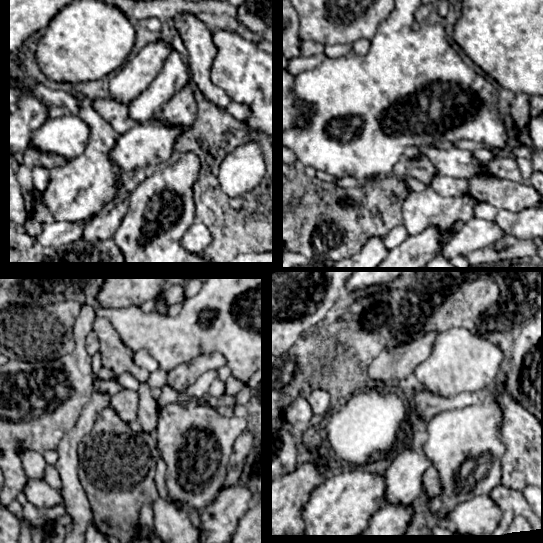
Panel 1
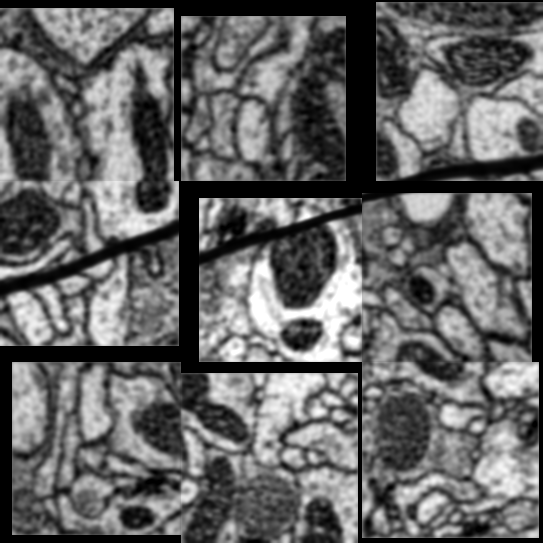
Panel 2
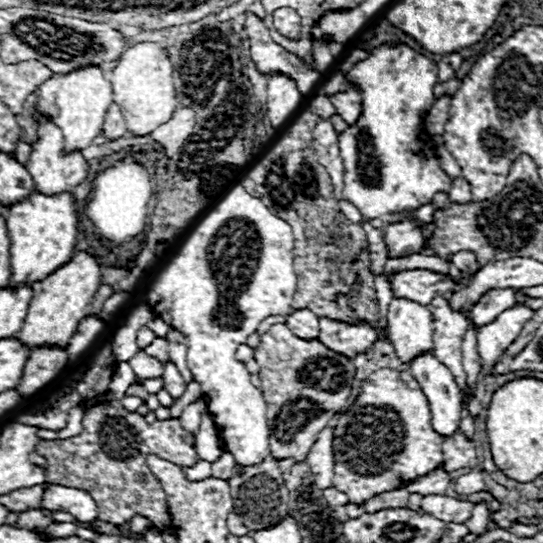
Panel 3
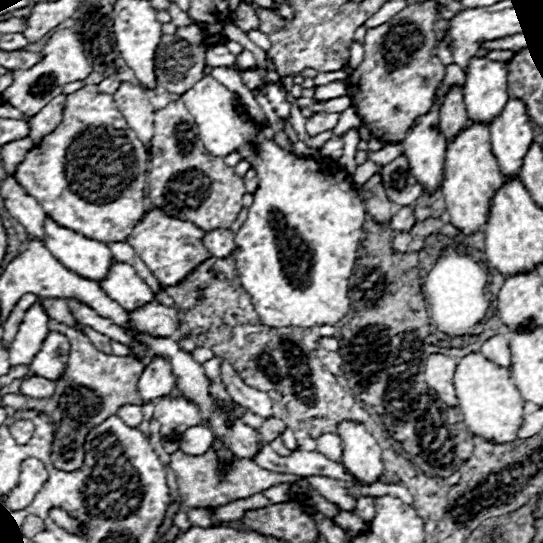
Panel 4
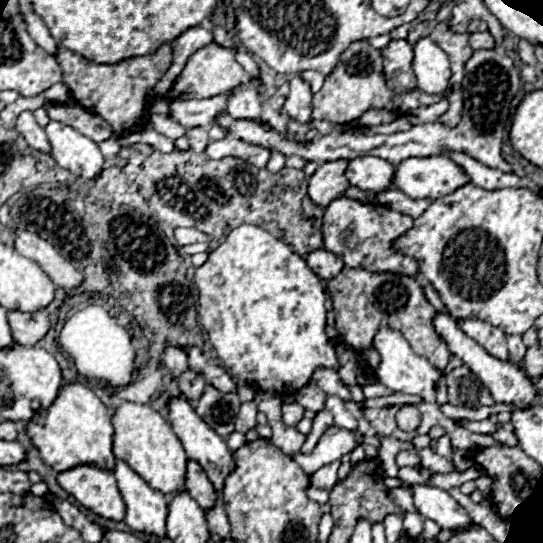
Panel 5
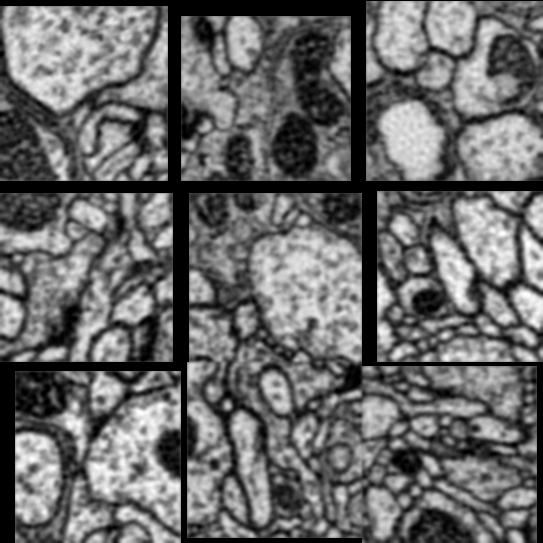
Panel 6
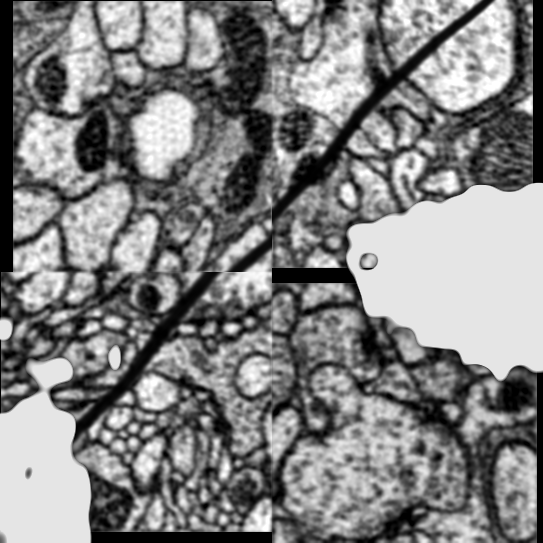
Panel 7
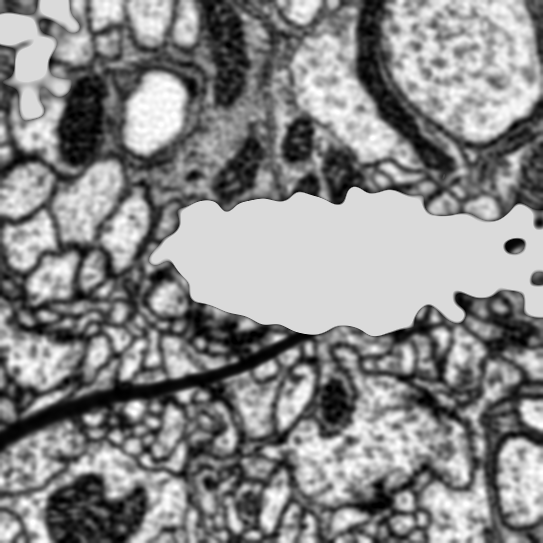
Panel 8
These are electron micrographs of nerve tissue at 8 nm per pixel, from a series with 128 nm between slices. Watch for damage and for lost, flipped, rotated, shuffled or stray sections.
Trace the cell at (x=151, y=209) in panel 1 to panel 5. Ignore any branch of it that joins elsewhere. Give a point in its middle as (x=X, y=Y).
(x=364, y=300)

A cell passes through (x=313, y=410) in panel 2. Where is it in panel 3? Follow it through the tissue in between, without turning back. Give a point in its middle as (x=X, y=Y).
(x=192, y=419)

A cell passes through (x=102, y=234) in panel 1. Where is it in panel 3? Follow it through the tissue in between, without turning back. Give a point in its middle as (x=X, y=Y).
(x=320, y=461)

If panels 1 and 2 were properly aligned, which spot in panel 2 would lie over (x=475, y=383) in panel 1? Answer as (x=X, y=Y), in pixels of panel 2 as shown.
(x=452, y=119)

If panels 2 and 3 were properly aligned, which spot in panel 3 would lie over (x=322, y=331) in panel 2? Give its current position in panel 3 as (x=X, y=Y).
(x=208, y=319)

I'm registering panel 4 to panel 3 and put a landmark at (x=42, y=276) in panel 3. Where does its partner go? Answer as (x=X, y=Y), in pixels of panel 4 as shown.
(x=494, y=171)

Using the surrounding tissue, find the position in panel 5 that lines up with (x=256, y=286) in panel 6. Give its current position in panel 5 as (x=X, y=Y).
(x=284, y=254)

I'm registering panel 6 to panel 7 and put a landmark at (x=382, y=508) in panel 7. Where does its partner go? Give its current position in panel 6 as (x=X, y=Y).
(x=164, y=500)

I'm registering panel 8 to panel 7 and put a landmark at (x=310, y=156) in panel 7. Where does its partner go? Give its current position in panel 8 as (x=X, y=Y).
(x=314, y=175)

